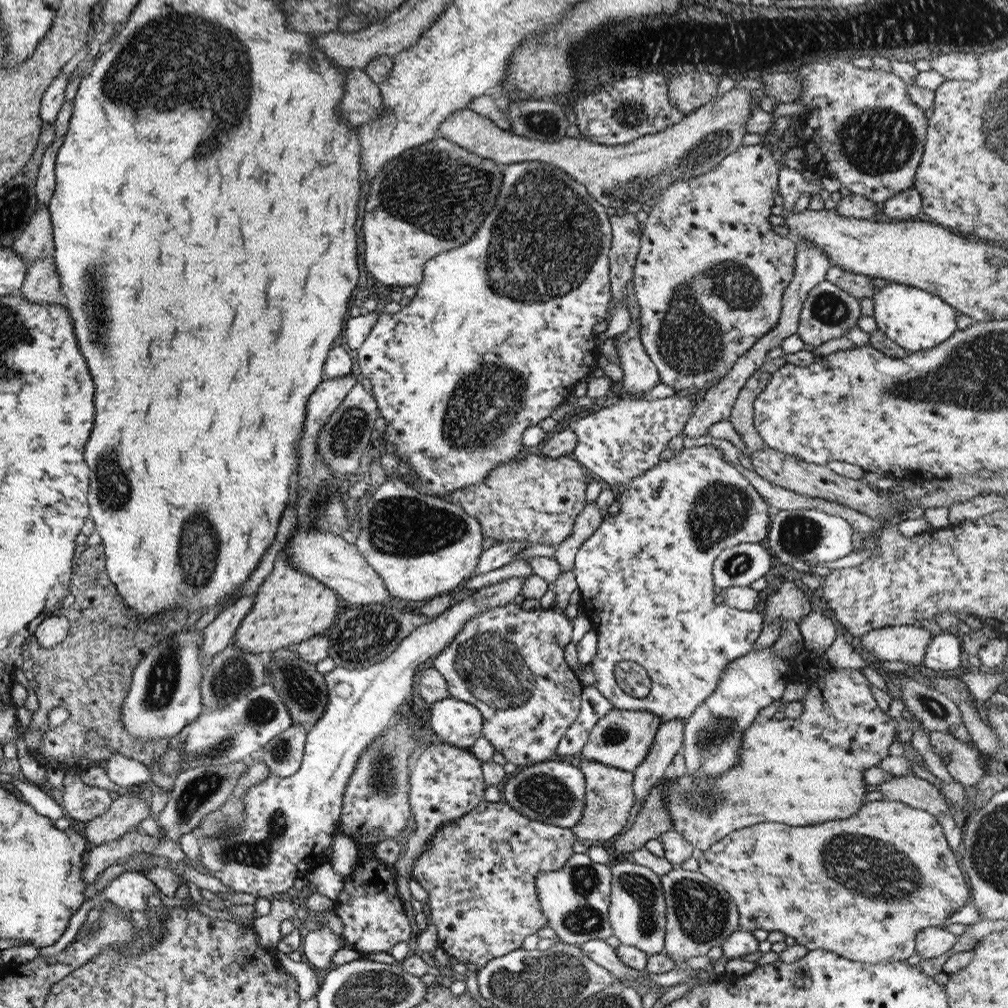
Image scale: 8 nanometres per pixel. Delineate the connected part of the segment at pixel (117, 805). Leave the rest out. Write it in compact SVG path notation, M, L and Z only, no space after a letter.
M120 795L102 815L85 822L82 832L93 846L122 838L130 828L136 827L149 816L151 799Z

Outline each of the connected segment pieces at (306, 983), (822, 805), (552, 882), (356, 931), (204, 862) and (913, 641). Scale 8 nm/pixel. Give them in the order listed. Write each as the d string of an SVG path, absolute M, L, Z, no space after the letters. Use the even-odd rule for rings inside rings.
M274 950L274 955L278 956L278 964L282 966L282 970L286 970L288 974L297 980L299 984L299 997L302 1000L318 998L320 986L312 965L309 965L305 960L296 962L290 959L287 954L278 950Z
M840 669L840 670L826 670L826 674L822 676L822 680L816 680L816 674L814 674L814 682L808 682L809 693L805 698L803 714L796 719L784 719L780 720L767 720L765 724L754 722L743 734L744 742L740 746L740 762L736 766L732 766L728 772L724 772L722 776L714 778L714 780L694 780L694 776L690 772L686 772L683 777L674 778L674 776L663 777L658 780L658 784L662 783L664 779L663 798L665 798L666 809L672 817L672 826L679 832L688 842L692 843L693 848L698 850L708 850L712 843L722 840L727 837L728 834L747 826L757 825L760 823L780 822L782 824L788 824L788 826L812 826L812 824L822 824L822 822L828 822L828 820L840 820L840 818L850 818L852 814L856 814L860 810L860 806L864 806L864 800L866 798L866 788L868 784L864 781L864 772L868 768L878 767L878 764L888 756L888 750L892 746L892 742L897 739L898 725L894 718L884 713L878 703L874 694L872 694L871 684L866 679L866 676L862 674L860 670L854 669Z
M575 852L568 862L554 872L538 872L538 901L549 926L564 942L574 946L589 940L608 940L614 936L608 908L610 906L610 867L593 862L588 853Z
M374 849L368 855L360 855L357 864L344 878L344 886L334 901L335 915L344 930L342 938L346 946L363 955L370 952L388 953L394 945L408 941L411 934L409 920L395 883L397 875L376 857Z
M510 576L502 582L476 589L466 600L462 600L458 604L453 603L448 610L444 610L442 614L431 619L428 624L418 626L410 636L406 636L399 643L396 650L383 662L361 670L336 667L335 670L326 674L325 682L329 689L326 713L314 727L307 731L303 761L298 772L285 778L279 778L273 774L274 772L270 772L271 776L267 780L260 785L252 786L251 790L242 796L242 819L244 819L242 825L244 828L240 830L240 834L219 835L214 838L208 838L202 834L197 835L201 851L200 862L191 863L204 874L214 876L228 887L232 887L234 892L246 892L246 894L256 897L267 897L272 894L280 894L280 892L290 892L294 888L296 878L304 879L314 866L327 862L326 850L333 846L335 836L339 833L337 825L341 815L344 792L350 776L354 773L354 767L358 763L358 757L366 751L366 747L380 733L384 733L384 728L390 722L396 708L412 694L416 669L420 670L423 666L427 666L443 648L449 646L468 619L486 611L488 607L514 602L514 598L518 594L522 594L522 585L526 579L528 578Z
M898 625L872 629L855 644L859 651L866 648L874 659L916 666L924 661L932 636L932 631L921 625Z

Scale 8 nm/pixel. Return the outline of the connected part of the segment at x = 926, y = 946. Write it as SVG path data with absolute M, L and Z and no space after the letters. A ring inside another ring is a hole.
M942 926L922 929L915 939L915 952L925 958L936 958L946 954L959 941L959 936Z

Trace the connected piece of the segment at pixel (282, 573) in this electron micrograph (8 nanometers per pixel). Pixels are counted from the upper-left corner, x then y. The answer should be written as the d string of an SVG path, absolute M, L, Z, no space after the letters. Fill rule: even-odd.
M280 551L276 555L274 567L254 595L254 604L240 622L234 638L236 647L252 654L274 653L282 647L295 646L306 639L323 633L336 622L341 613L339 596L316 577L298 571L290 563L290 555Z

